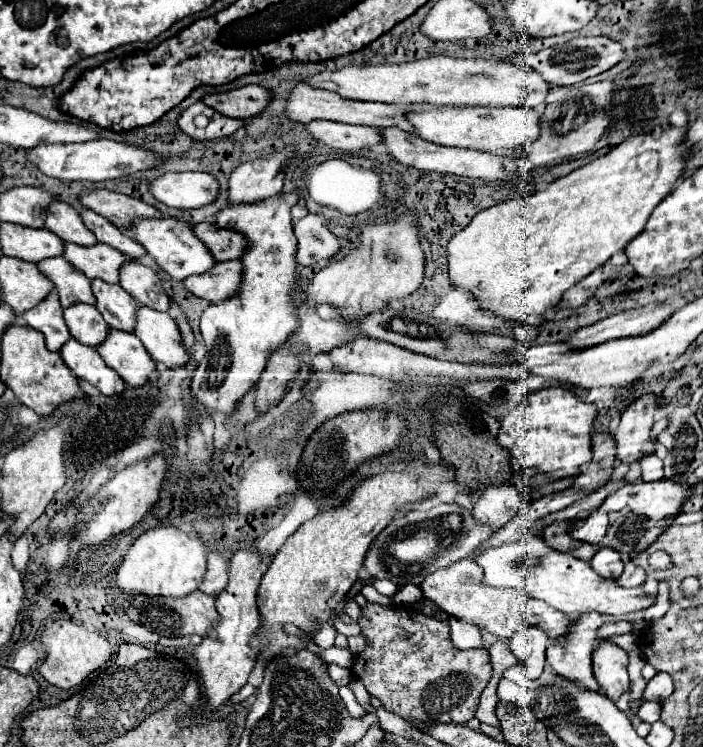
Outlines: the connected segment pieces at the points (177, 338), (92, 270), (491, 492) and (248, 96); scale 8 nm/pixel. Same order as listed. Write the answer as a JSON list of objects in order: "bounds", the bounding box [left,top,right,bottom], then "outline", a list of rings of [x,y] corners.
[{"bounds":[133,308,189,366],"outline":[[[137,308],[137,320],[133,334],[143,342],[153,360],[165,366],[183,366],[189,360],[181,344],[181,334],[175,320],[167,312],[153,308]]]},{"bounds":[63,242,129,284],"outline":[[[65,242],[63,258],[69,260],[69,264],[73,264],[87,278],[101,278],[109,284],[119,282],[119,268],[125,260],[129,260],[119,250],[105,244],[77,246],[71,242]]]},{"bounds":[473,484,523,528],"outline":[[[495,484],[489,486],[477,504],[473,506],[473,516],[479,522],[487,522],[493,528],[505,526],[519,512],[519,502],[523,492],[515,484]]]},{"bounds":[203,84,271,120],"outline":[[[251,84],[251,86],[237,88],[237,90],[221,92],[221,94],[207,94],[203,96],[203,104],[209,108],[215,108],[223,116],[247,120],[259,114],[269,102],[269,98],[271,94],[265,88]]]}]

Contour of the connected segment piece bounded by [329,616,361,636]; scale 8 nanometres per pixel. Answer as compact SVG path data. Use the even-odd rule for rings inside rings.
M331 616L331 620L329 620L331 624L333 624L333 628L339 632L339 634L343 634L343 636L357 636L361 630L359 630L359 626L355 624L355 622L351 622L351 624L345 624L345 622L341 622L337 616Z

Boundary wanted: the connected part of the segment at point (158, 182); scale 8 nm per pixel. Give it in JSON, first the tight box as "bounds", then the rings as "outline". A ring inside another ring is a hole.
{"bounds":[149,172,217,210],"outline":[[[165,172],[149,182],[149,192],[171,208],[191,210],[215,200],[217,180],[205,172]]]}

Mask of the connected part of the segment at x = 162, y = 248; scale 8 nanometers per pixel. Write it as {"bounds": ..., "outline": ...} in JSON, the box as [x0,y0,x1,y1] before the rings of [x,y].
{"bounds":[125,218,215,280],"outline":[[[135,218],[131,222],[131,228],[125,230],[125,234],[129,238],[137,240],[147,250],[147,254],[153,258],[153,262],[161,270],[165,270],[171,278],[185,280],[193,274],[207,272],[215,264],[209,250],[191,232],[191,226],[181,222],[181,220],[175,220],[175,218]]]}

